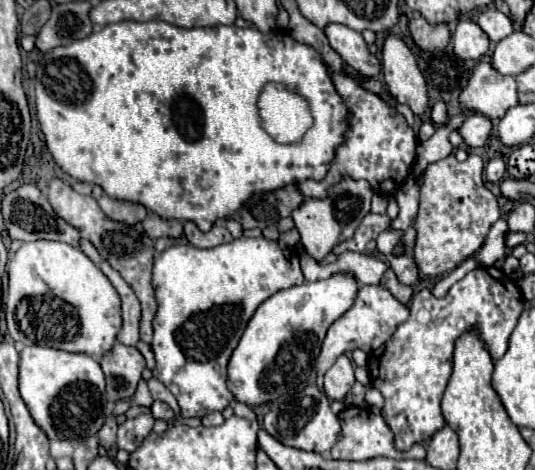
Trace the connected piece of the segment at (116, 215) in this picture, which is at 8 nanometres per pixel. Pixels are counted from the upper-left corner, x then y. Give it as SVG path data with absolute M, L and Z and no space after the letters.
M98 185L94 187L94 199L98 201L100 209L112 219L112 221L118 221L118 223L128 223L128 225L136 225L140 221L146 219L146 209L138 203L128 203L128 201L118 201L118 199L112 199L108 197Z

